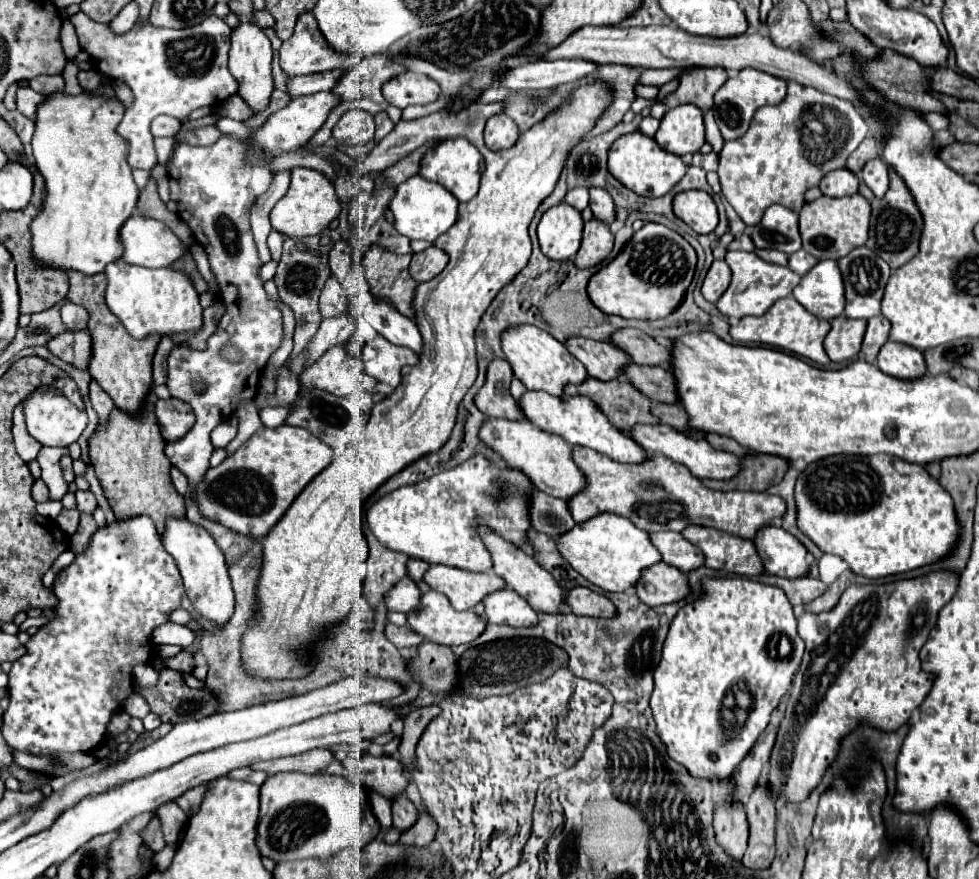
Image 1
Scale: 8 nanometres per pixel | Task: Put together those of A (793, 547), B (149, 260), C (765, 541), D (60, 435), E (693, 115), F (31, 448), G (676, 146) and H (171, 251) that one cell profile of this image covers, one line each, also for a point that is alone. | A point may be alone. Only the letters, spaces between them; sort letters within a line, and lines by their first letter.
A C
B H
D
E G
F

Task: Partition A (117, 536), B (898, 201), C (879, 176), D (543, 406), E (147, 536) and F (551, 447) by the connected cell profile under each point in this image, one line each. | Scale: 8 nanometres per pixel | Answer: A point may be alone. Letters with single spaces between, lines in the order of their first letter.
A E
B
C
D
F

